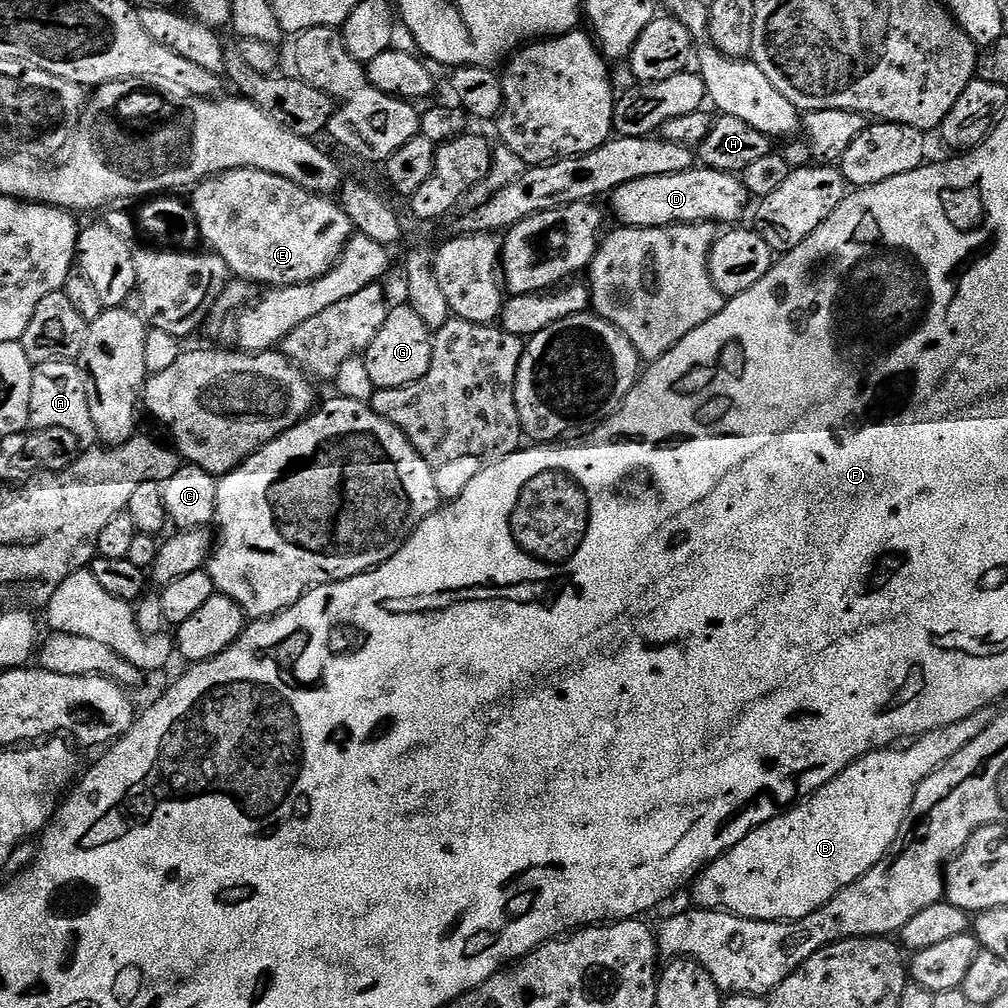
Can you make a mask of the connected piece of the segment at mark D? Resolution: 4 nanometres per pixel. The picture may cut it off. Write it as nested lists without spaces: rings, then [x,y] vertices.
[[[703,166],[691,168],[682,174],[658,174],[654,178],[626,182],[612,191],[611,200],[619,223],[629,228],[669,228],[671,224],[709,222],[732,226],[743,221],[740,219],[750,203],[748,191],[739,175]]]

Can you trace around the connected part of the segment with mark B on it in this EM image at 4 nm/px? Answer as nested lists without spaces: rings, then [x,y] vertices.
[[[991,707],[970,714],[962,722],[954,722],[950,726],[935,728],[933,732],[925,732],[911,741],[909,748],[896,752],[895,747],[882,748],[868,752],[860,760],[855,760],[849,768],[842,770],[826,786],[801,802],[781,812],[770,822],[758,826],[738,846],[723,852],[713,860],[691,885],[692,904],[698,908],[733,912],[736,916],[751,920],[801,920],[814,914],[822,906],[840,893],[846,886],[858,882],[862,874],[869,872],[892,848],[892,843],[904,829],[904,819],[908,817],[910,806],[914,802],[914,794],[918,794],[918,786],[935,768],[944,763],[958,750],[965,748],[978,734],[982,734],[992,724],[994,712]]]

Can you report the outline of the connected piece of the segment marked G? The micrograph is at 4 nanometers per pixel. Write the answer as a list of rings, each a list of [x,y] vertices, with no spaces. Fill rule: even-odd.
[[[400,302],[388,313],[386,322],[382,322],[382,330],[374,334],[374,342],[362,354],[366,362],[366,371],[370,373],[370,382],[379,390],[382,388],[404,388],[408,384],[418,382],[430,370],[432,365],[433,329],[418,318],[418,313],[408,305]]]

